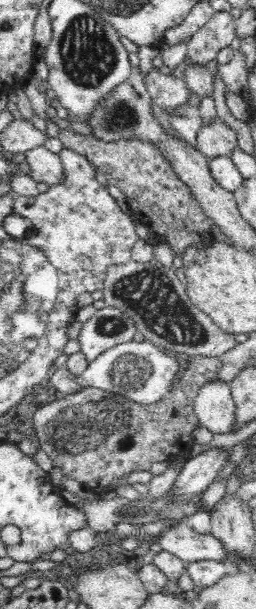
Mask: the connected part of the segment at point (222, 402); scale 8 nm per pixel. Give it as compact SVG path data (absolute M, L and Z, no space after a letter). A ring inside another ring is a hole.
M223 380L204 383L194 397L194 410L201 425L214 433L230 433L235 417L231 384Z

